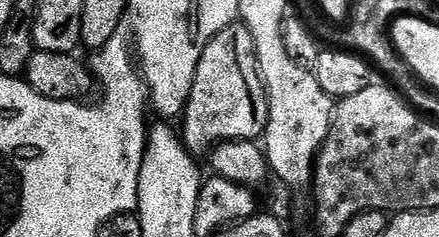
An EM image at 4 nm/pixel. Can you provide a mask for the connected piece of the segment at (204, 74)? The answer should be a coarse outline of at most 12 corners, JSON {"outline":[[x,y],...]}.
{"outline":[[245,24],[208,42],[182,141],[257,141],[269,109]]}

